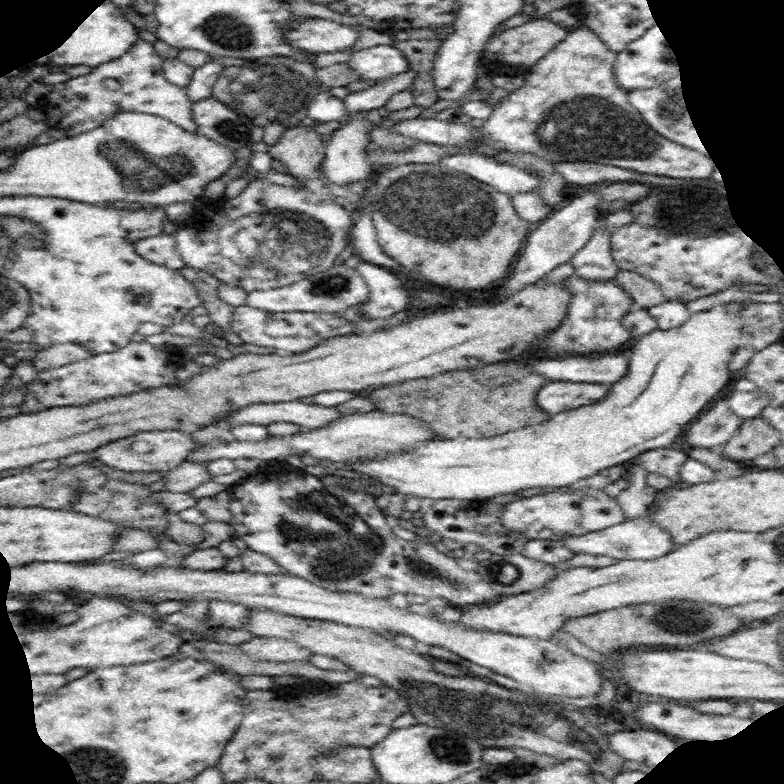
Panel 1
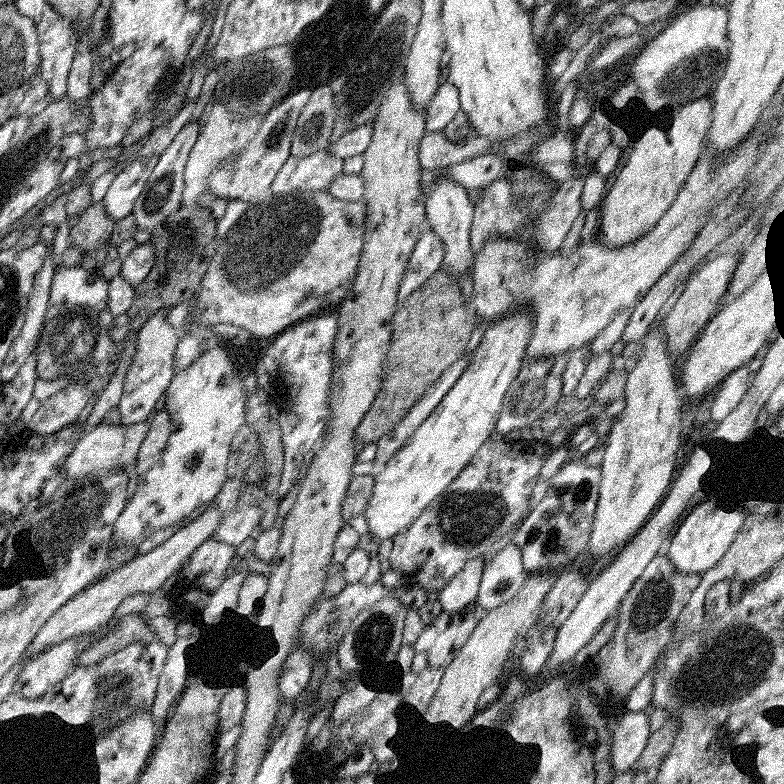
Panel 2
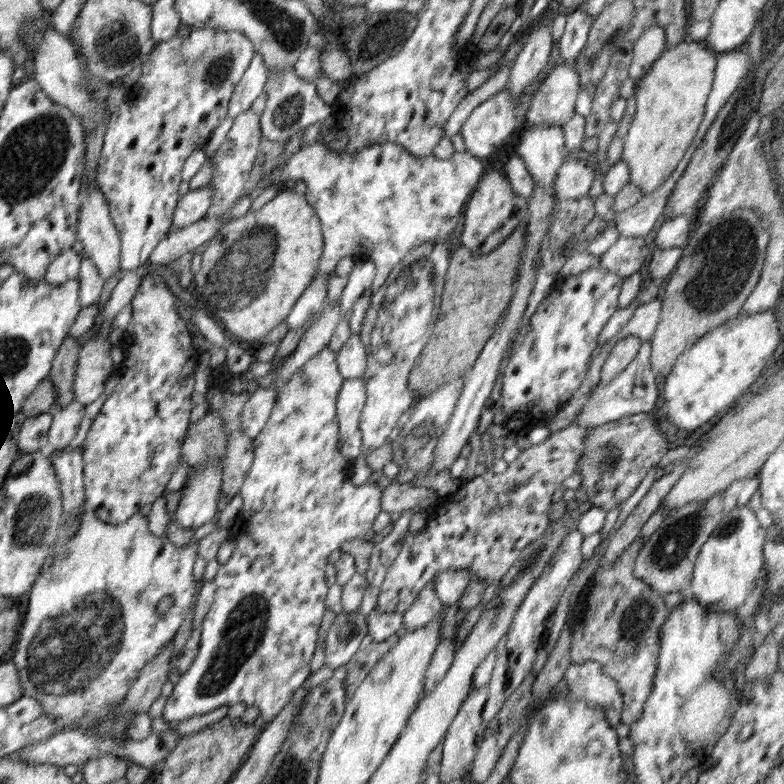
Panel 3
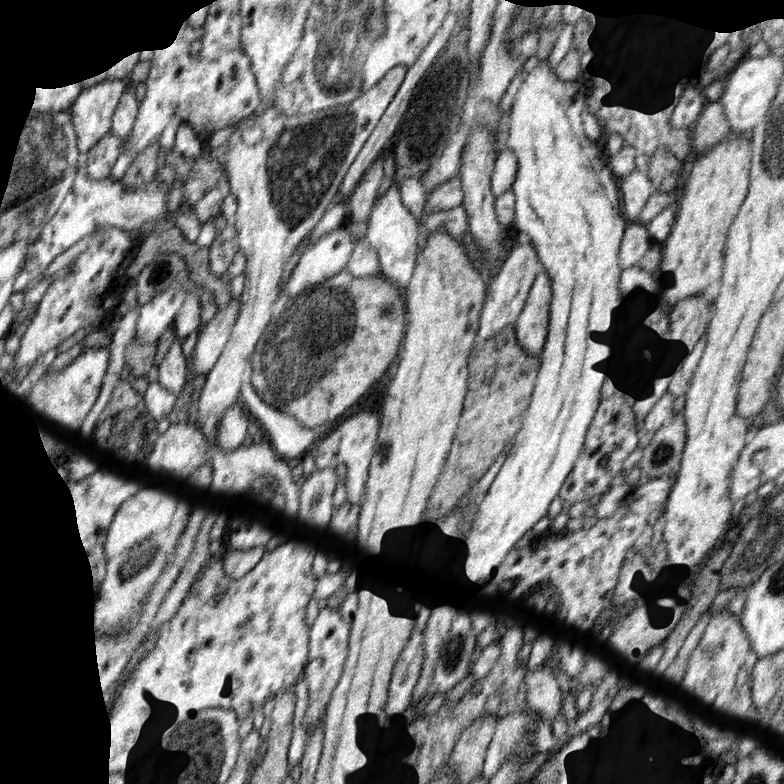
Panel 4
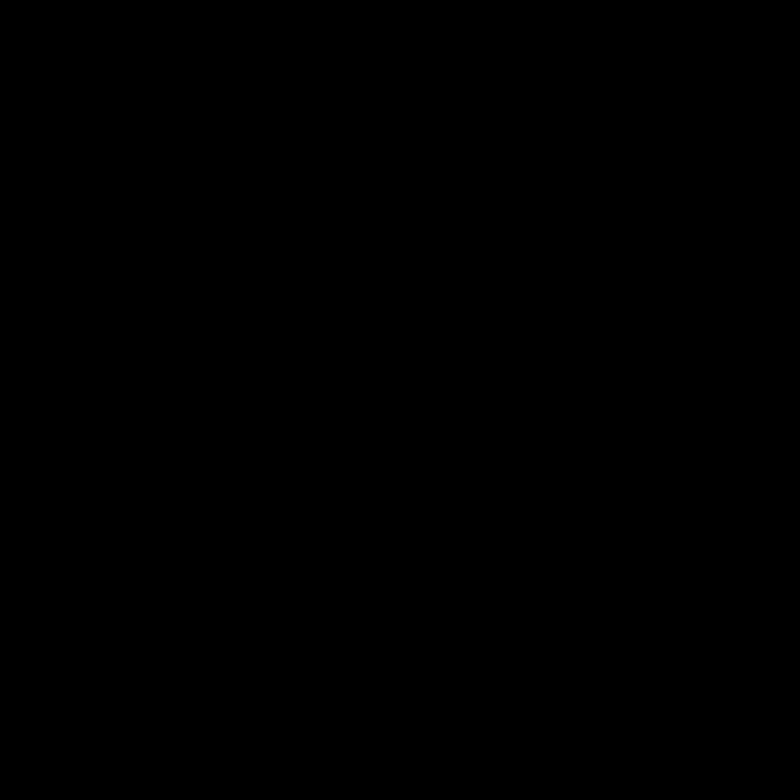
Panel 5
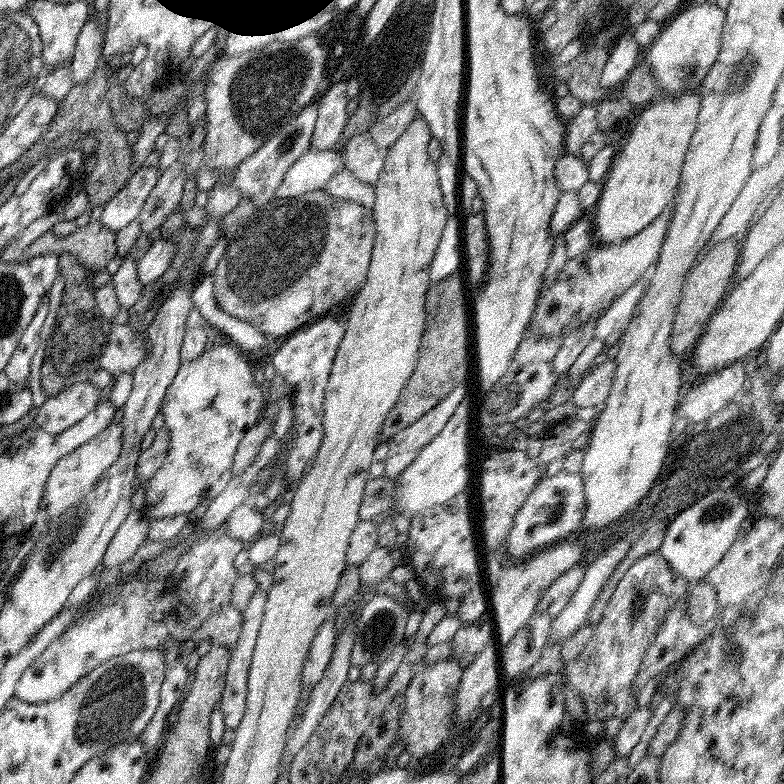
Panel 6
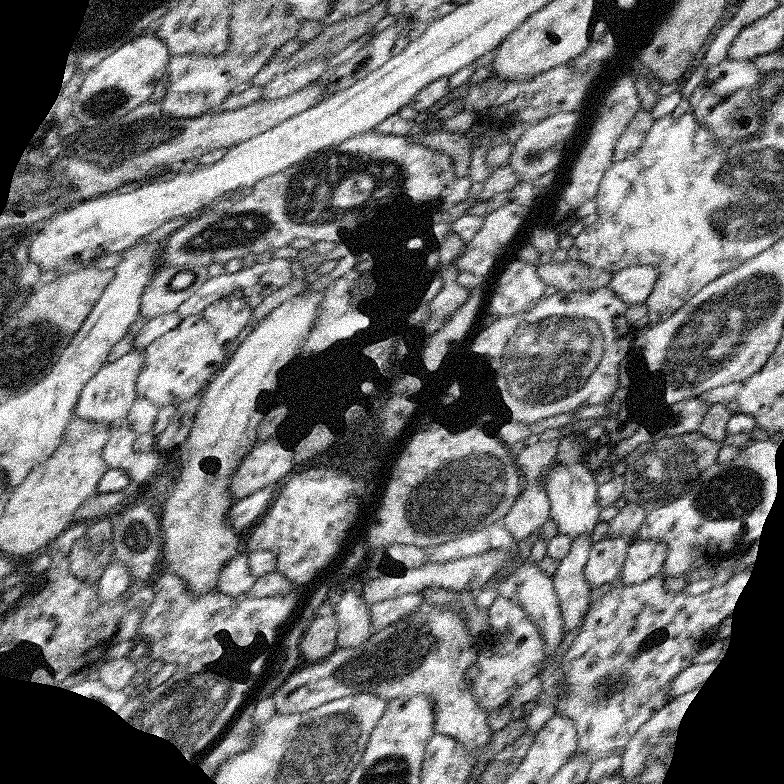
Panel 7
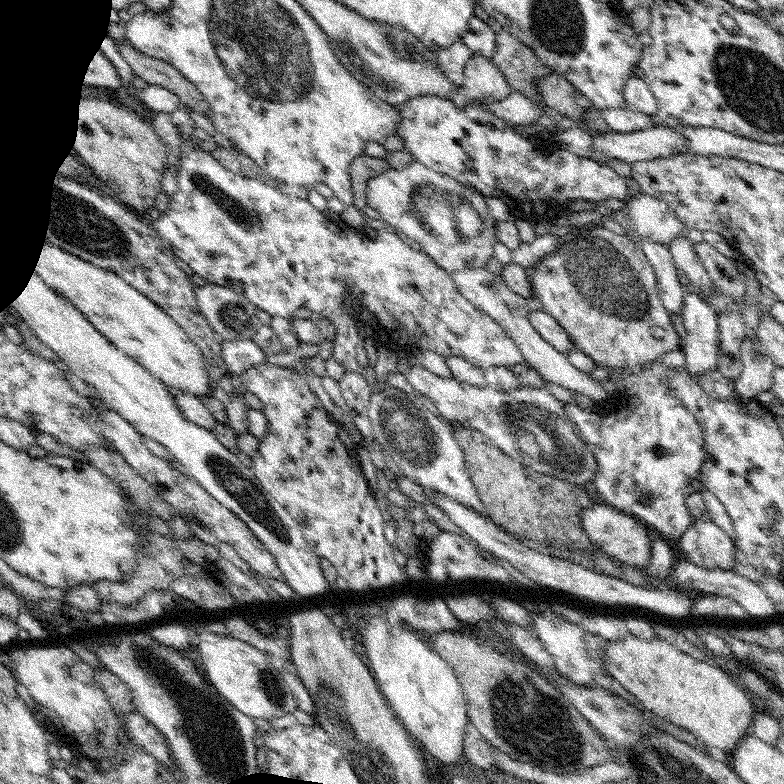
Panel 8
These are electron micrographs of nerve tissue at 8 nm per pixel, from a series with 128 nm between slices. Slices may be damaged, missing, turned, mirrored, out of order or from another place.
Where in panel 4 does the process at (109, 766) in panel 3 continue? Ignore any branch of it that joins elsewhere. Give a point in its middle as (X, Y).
(237, 653)

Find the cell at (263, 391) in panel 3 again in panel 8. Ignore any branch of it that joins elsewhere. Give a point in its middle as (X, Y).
(451, 222)

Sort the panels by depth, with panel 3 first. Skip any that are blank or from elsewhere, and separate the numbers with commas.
3, 8, 7, 1, 4, 6, 2

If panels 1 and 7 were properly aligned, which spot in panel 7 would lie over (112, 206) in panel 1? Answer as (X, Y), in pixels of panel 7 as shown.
(706, 287)

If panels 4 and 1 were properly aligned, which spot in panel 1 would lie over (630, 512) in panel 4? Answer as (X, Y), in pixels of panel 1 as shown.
(437, 573)

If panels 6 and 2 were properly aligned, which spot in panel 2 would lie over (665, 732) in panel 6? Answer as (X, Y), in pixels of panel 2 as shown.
(678, 731)

